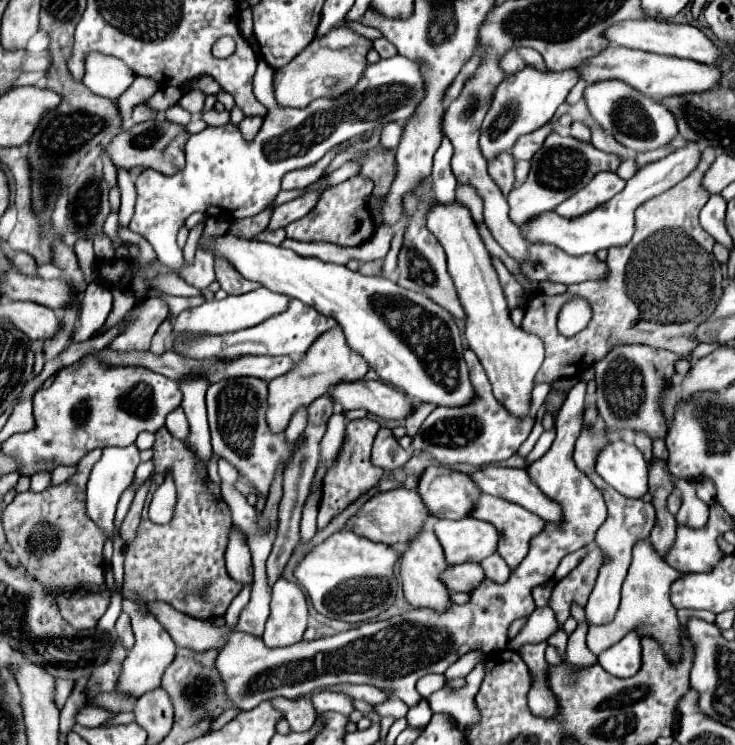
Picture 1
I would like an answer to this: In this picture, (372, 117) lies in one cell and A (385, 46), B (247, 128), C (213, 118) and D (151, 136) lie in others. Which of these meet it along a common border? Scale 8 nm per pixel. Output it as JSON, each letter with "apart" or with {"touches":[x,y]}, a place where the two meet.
{"A":{"touches":[389,57]},"B":{"touches":[254,136]},"C":{"touches":[219,125]},"D":{"touches":[172,172]}}

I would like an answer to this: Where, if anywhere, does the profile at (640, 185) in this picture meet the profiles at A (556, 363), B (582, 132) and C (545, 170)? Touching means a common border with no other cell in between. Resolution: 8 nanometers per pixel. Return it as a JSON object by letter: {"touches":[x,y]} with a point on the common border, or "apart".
{"A":{"touches":[653,197]},"B":"apart","C":{"touches":[536,215]}}

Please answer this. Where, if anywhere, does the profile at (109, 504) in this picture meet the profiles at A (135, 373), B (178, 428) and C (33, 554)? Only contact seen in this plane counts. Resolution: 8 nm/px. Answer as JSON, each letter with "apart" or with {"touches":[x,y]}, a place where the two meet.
{"A":{"touches":[118,446]},"B":"apart","C":{"touches":[85,502]}}

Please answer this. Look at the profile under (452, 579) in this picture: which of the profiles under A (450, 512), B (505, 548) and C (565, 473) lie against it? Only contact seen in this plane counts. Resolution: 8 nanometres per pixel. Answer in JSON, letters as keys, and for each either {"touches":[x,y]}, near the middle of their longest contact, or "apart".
{"A":"apart","B":"apart","C":{"touches":[476,586]}}

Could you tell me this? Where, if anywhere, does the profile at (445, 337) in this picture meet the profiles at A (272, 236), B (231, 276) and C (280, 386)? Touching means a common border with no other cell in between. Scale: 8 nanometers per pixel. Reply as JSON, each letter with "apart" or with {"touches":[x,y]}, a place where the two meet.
{"A":{"touches":[267,242]},"B":{"touches":[238,271]},"C":{"touches":[350,346]}}

